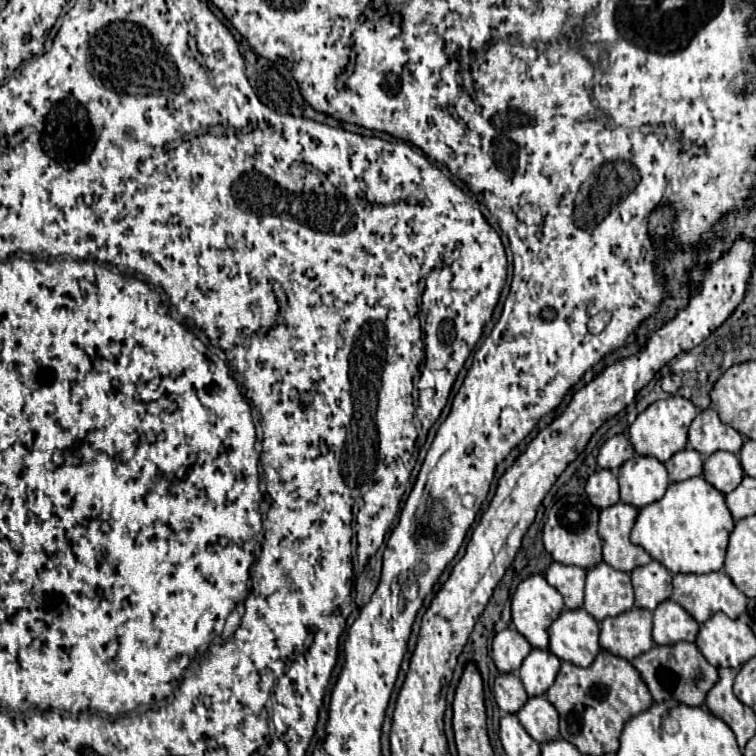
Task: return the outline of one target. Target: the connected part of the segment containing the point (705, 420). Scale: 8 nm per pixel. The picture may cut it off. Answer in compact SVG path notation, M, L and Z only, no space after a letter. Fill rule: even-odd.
M703 409L697 413L689 427L689 447L709 455L715 451L737 453L743 445L743 437L731 425L723 423L715 409Z

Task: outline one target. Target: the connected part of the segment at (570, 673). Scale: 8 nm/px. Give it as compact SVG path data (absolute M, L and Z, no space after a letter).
M605 649L599 651L589 667L577 667L563 661L547 699L559 711L559 733L583 755L605 755L619 749L619 735L631 715L641 713L653 703L653 697L639 671L627 661Z

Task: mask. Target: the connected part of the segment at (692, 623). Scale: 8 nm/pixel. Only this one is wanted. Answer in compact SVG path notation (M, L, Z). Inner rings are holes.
M665 599L653 611L652 637L657 645L671 645L673 641L695 641L699 623L675 601Z

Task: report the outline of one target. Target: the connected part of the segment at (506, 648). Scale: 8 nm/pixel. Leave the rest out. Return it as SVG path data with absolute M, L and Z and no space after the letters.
M503 629L495 635L491 657L501 673L517 673L521 661L529 655L531 643L517 629Z

